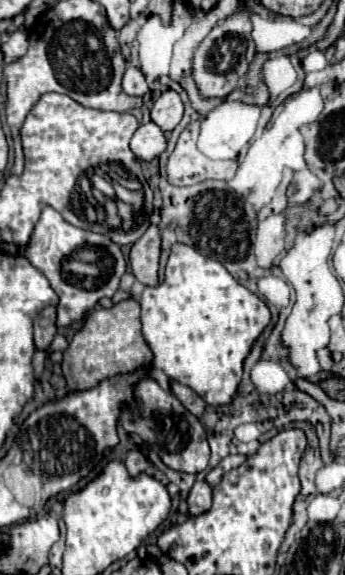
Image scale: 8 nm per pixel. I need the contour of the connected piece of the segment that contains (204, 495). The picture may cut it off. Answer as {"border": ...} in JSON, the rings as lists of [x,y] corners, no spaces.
{"border":[[[203,479],[195,481],[195,485],[191,487],[187,497],[187,507],[189,515],[201,515],[211,507],[211,487]]]}

